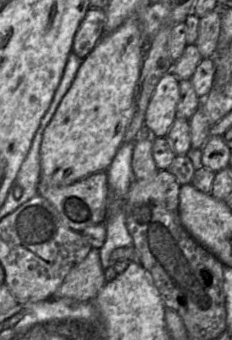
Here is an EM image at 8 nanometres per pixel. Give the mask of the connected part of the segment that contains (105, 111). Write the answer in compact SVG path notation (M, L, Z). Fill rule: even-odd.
M136 16L128 18L117 30L103 35L83 60L76 77L46 127L41 147L41 178L45 185L66 186L97 172L107 172L119 148L134 110L134 95L145 59L145 39Z

